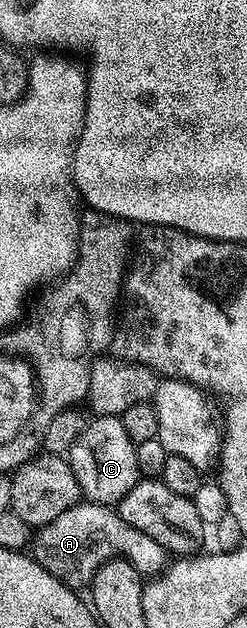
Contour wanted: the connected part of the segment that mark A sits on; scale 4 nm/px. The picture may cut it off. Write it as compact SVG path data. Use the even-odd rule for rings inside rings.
M81 501L74 504L66 513L58 513L54 521L39 528L33 534L30 554L42 569L46 569L58 581L73 589L87 588L94 573L107 559L123 557L131 561L141 576L152 576L162 571L166 565L166 552L154 537L146 537L134 525L122 521L119 510L102 503Z

